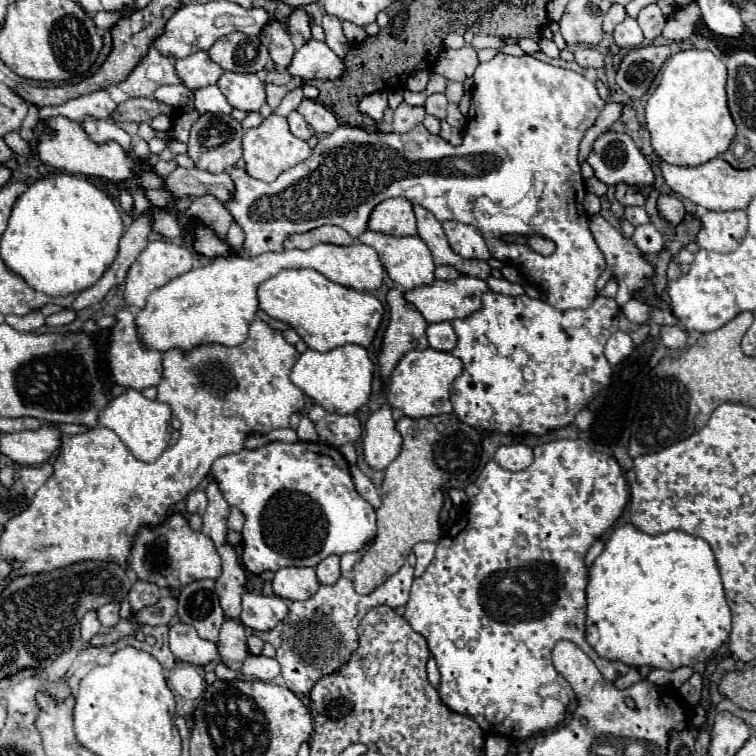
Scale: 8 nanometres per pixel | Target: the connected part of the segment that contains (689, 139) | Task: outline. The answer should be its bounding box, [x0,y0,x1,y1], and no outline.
[646,51,736,167]

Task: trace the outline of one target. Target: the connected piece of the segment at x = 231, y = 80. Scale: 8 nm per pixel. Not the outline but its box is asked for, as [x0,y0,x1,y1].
[218,71,266,111]

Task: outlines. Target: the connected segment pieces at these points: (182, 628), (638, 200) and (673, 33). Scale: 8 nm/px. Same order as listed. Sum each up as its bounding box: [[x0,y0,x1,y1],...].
[[170,623,218,665],[616,183,644,207],[662,1,700,41]]

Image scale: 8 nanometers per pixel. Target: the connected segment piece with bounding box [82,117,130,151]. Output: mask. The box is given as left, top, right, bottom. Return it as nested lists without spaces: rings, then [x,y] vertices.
[[[86,117],[82,127],[92,141],[98,141],[98,143],[100,141],[118,141],[126,151],[130,151],[130,135],[124,129],[120,129],[114,121]]]

